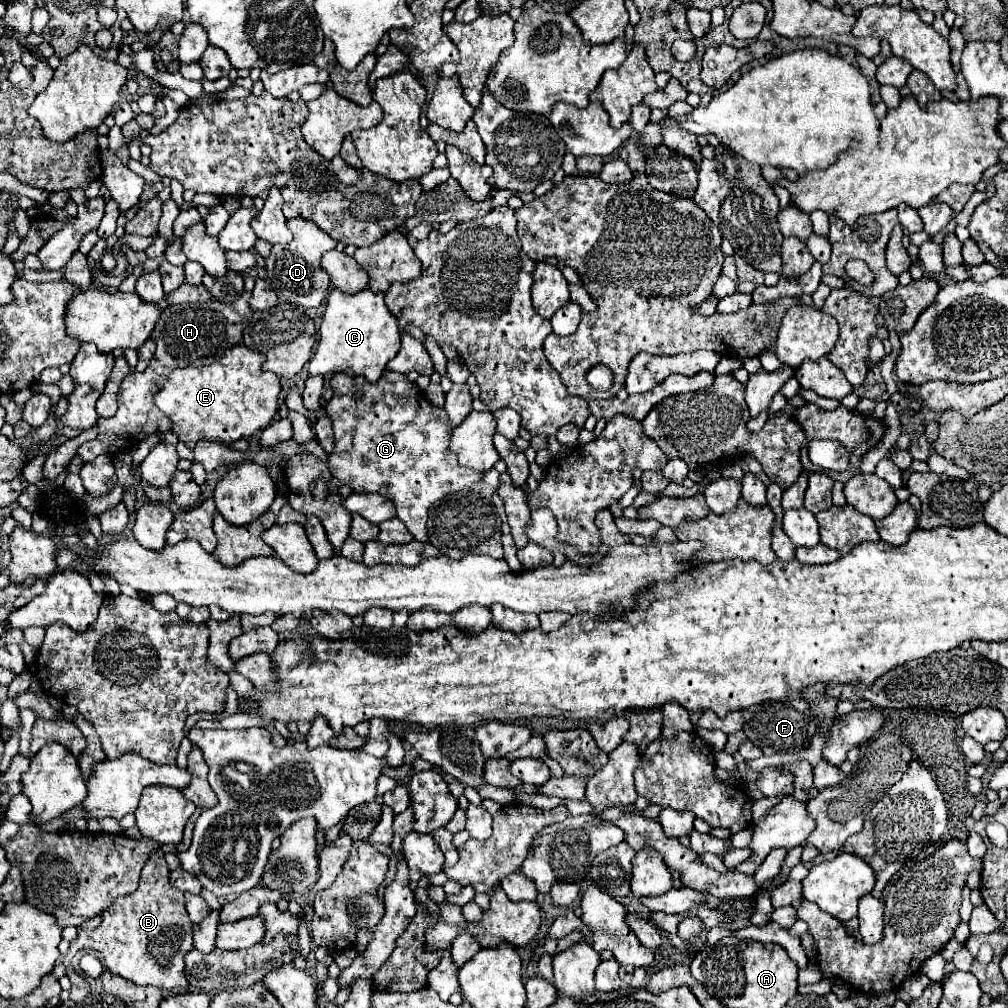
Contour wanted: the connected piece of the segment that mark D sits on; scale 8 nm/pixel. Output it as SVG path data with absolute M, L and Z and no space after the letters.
M305 218L287 220L287 226L289 230L293 230L295 238L287 246L277 244L271 248L271 254L267 258L267 268L265 268L269 284L273 286L275 292L285 296L293 304L299 304L303 308L319 308L323 302L321 298L329 294L329 276L325 274L325 270L321 270L319 260L323 252L333 250L337 242L329 234L325 234L321 228L317 228L315 222Z

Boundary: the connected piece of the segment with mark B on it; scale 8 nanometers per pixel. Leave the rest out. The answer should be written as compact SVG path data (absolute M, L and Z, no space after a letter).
M155 850L141 870L137 890L125 898L117 898L117 902L103 912L101 926L95 930L79 930L79 936L71 942L71 950L63 964L69 968L71 962L74 969L81 973L80 959L86 954L83 948L89 948L103 956L105 966L113 974L133 984L161 988L167 992L163 996L185 992L189 988L189 980L185 976L185 954L193 950L193 922L189 920L183 902L183 892L169 882L169 870L163 852Z

